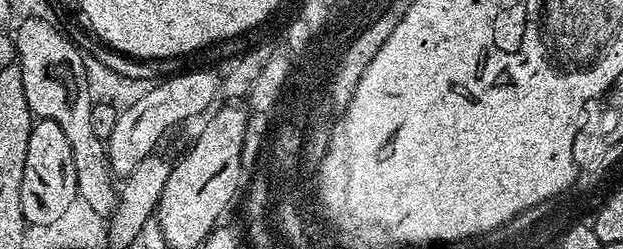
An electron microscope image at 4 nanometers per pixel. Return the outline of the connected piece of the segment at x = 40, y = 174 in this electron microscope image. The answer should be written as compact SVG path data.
M38 119L36 123L34 123L33 129L31 130L31 138L27 138L27 166L23 166L23 182L21 183L21 189L19 190L19 202L23 202L23 218L25 219L26 225L46 225L48 223L57 221L58 218L62 217L62 215L66 213L67 206L69 206L70 203L76 200L77 198L78 191L76 180L76 168L75 161L72 157L71 143L67 142L67 137L65 134L63 134L63 129L59 126L58 122Z

